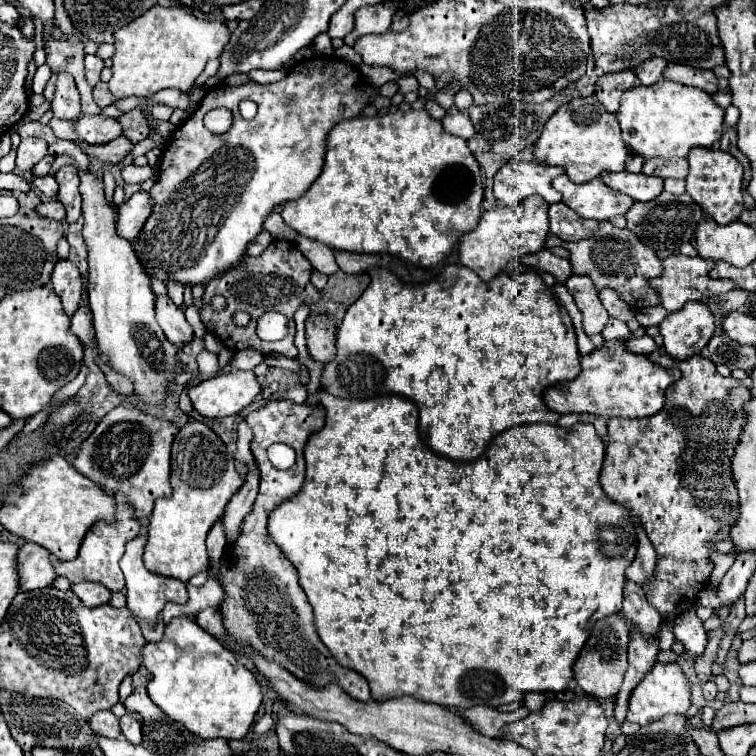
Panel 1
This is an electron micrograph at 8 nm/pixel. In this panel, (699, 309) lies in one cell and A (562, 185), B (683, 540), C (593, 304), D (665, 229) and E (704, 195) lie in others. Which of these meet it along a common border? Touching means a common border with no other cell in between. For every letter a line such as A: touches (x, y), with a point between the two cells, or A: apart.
A: apart
B: touches (687, 358)
C: apart
D: apart
E: apart

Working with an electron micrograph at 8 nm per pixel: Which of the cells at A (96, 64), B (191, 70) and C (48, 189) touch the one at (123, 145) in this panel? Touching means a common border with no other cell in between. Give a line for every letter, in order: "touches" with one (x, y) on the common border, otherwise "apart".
A: apart
B: apart
C: apart

